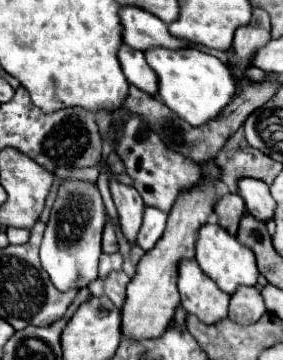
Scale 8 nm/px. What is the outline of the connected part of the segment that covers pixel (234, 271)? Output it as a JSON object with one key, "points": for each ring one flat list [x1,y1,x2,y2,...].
{"points":[[205,224,199,230,195,260,201,266,201,270,227,294,235,294,239,286,257,286,259,270,253,252,247,246,239,244,239,240,225,232,219,224]]}

